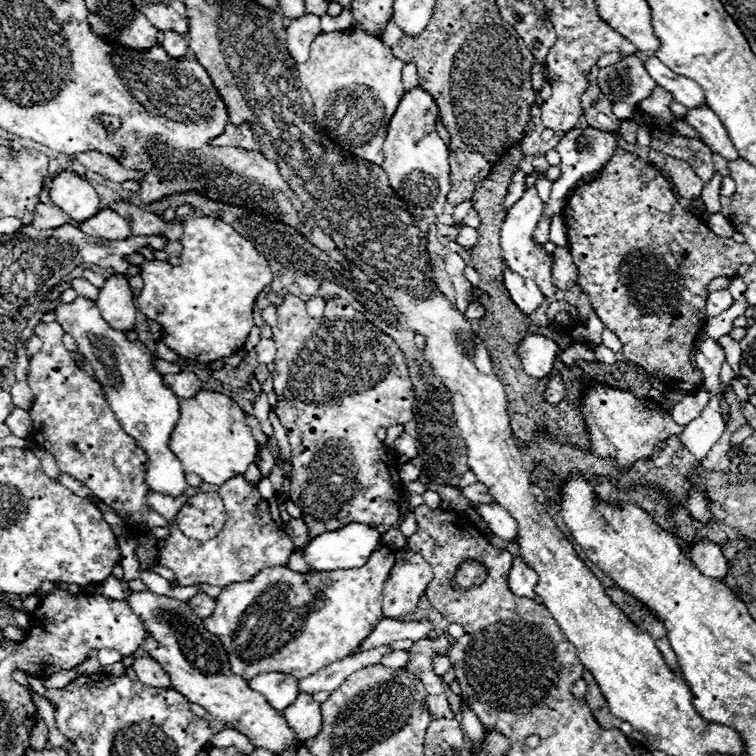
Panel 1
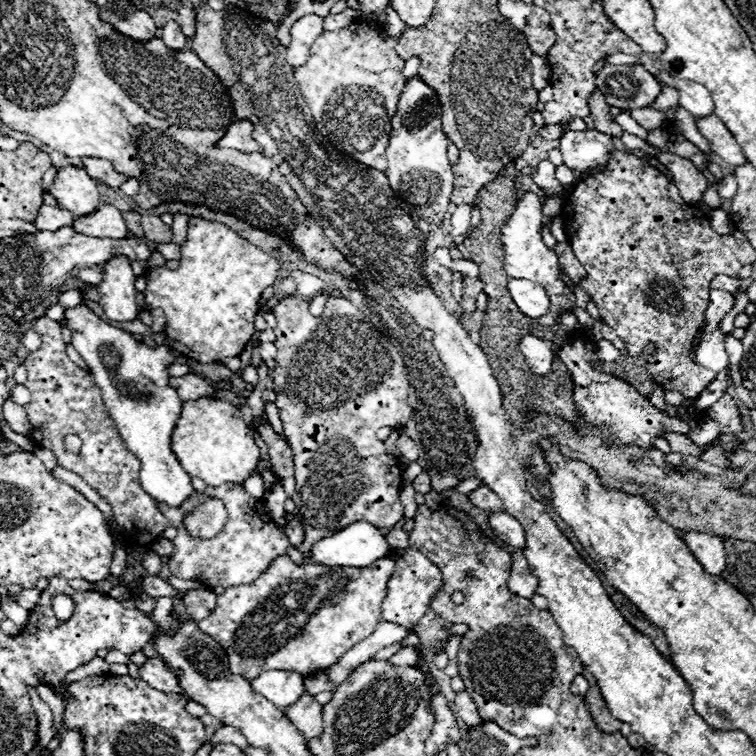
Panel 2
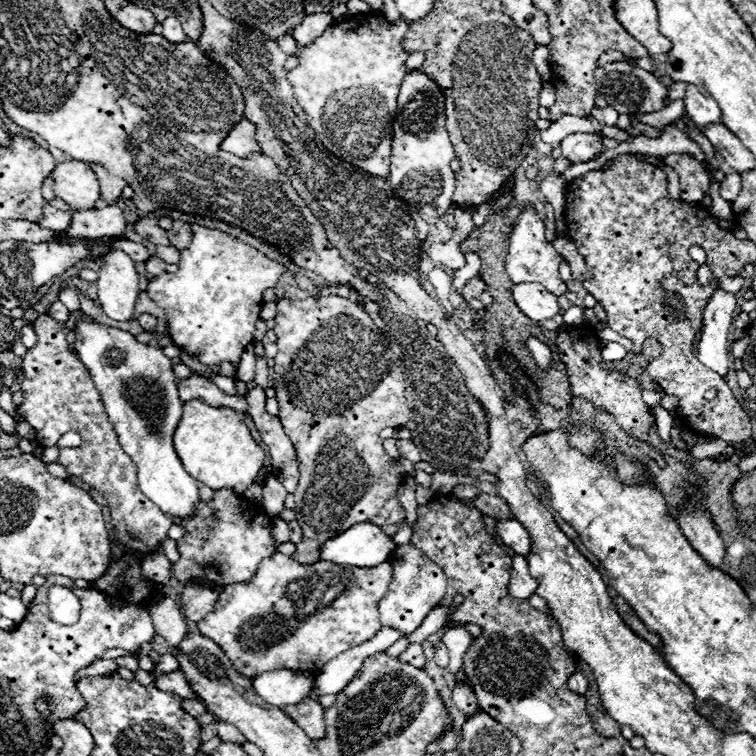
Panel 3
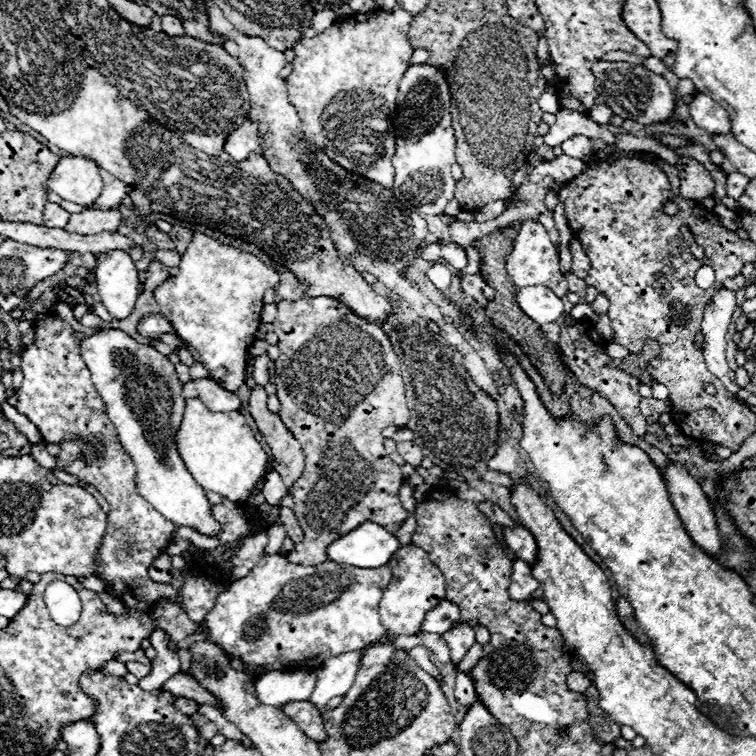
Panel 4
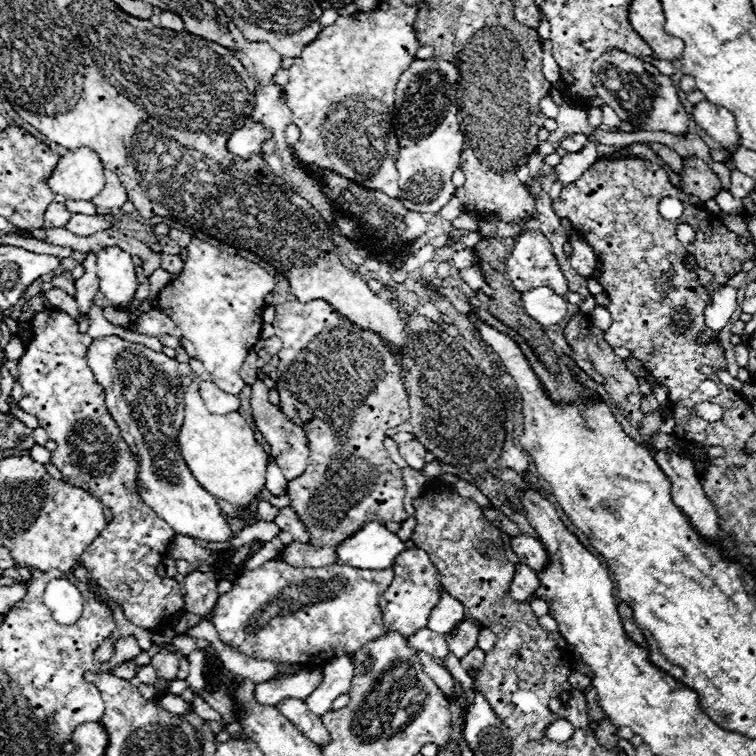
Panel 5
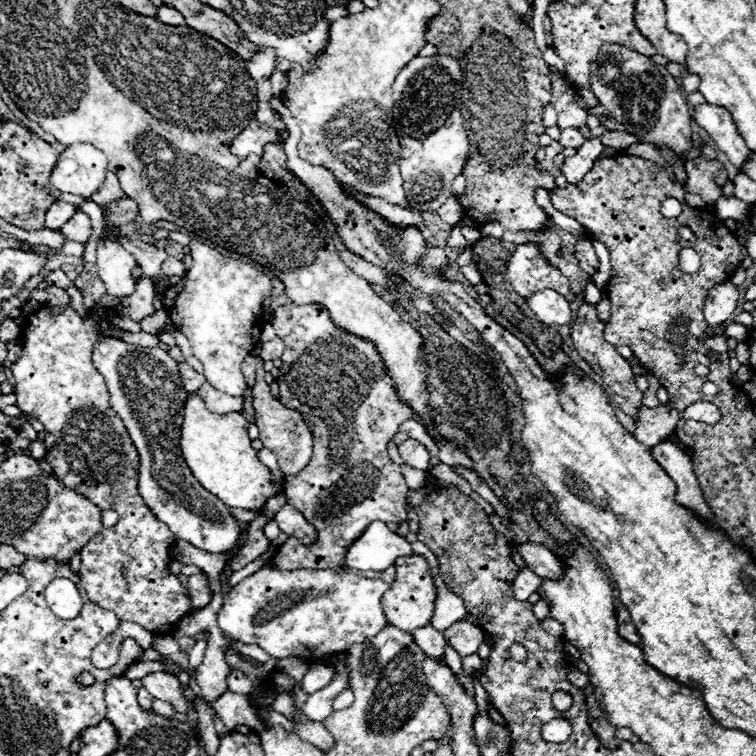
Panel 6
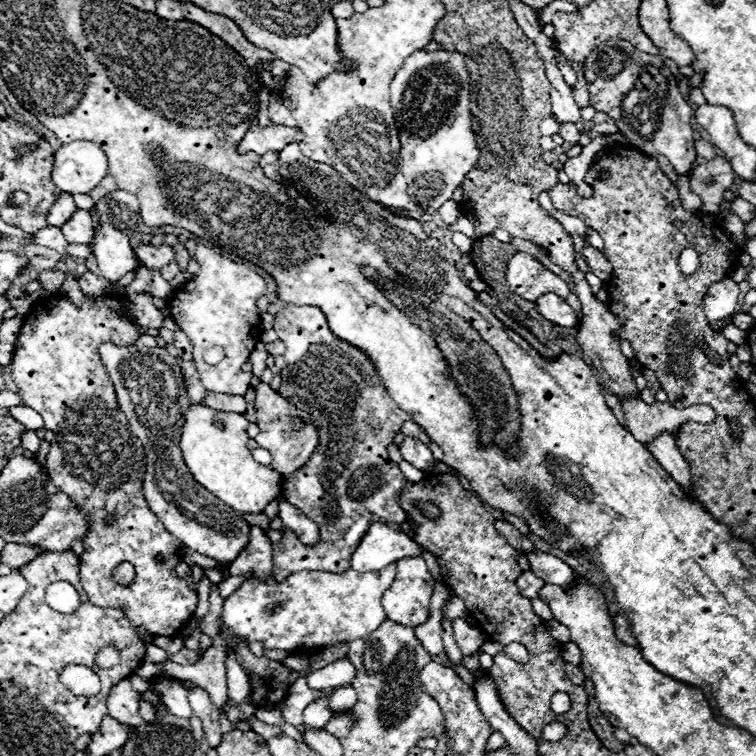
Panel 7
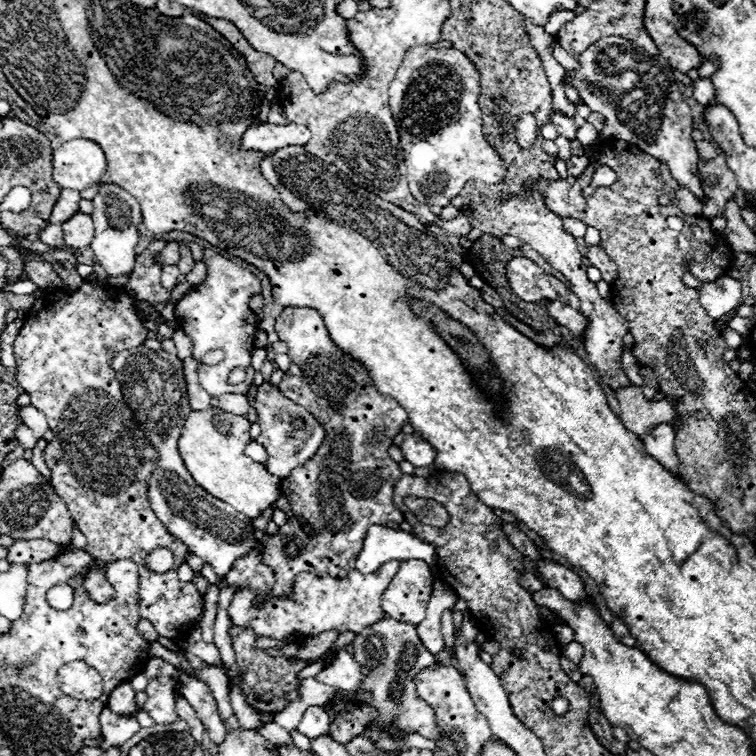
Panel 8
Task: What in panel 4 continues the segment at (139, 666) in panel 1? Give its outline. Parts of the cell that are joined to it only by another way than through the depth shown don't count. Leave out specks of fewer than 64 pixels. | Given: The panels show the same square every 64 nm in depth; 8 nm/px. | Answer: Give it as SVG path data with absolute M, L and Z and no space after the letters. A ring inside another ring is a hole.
M182 672L166 680L162 688L172 692L176 698L190 698L190 700L196 700L198 704L216 704L216 698L208 690L198 686L192 678L188 678L188 674L182 674Z

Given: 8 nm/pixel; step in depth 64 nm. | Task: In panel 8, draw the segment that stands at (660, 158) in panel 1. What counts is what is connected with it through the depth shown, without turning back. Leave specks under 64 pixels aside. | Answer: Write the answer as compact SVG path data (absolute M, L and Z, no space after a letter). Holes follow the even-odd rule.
M718 154L714 160L700 160L698 174L700 174L700 188L708 198L702 214L708 218L720 216L724 212L724 204L728 202L728 198L734 196L734 190L738 188L724 154Z

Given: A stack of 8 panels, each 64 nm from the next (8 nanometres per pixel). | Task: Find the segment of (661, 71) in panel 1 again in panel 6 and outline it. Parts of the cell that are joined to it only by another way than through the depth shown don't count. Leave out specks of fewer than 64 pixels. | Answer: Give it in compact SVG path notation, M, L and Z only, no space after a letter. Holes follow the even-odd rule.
M698 104L692 112L694 120L698 126L702 126L710 138L716 142L716 146L728 156L728 160L740 170L744 158L752 152L748 150L748 146L744 144L742 136L736 130L734 118L732 114L722 108L722 106L714 106L714 104Z

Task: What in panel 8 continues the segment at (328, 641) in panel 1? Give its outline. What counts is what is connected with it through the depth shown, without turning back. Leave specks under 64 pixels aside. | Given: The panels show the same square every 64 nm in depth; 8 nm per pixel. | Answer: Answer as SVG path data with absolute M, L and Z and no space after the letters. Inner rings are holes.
M392 560L384 564L376 574L360 574L352 570L346 578L318 578L312 572L300 572L294 578L292 596L290 598L272 598L270 594L264 596L264 602L258 604L256 594L252 590L238 590L228 606L228 616L234 626L240 628L252 628L252 632L260 638L270 640L286 640L288 644L300 642L300 640L312 640L322 632L336 630L342 632L354 632L360 634L364 626L372 626L384 618L382 610L382 594L392 582L400 568L400 560Z

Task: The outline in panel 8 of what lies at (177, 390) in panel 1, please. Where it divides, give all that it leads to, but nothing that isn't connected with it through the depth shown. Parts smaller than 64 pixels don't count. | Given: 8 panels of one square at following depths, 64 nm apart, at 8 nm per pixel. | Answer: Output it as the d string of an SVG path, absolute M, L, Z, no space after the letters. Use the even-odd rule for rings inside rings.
M222 394L222 396L214 396L212 398L212 406L214 408L220 408L224 412L230 412L230 414L236 414L236 416L246 416L250 404L246 400L244 394Z

